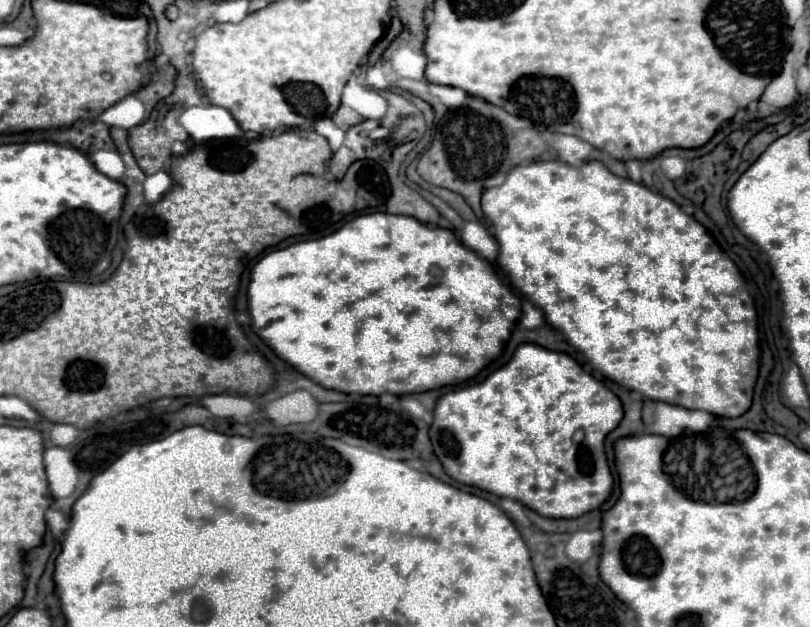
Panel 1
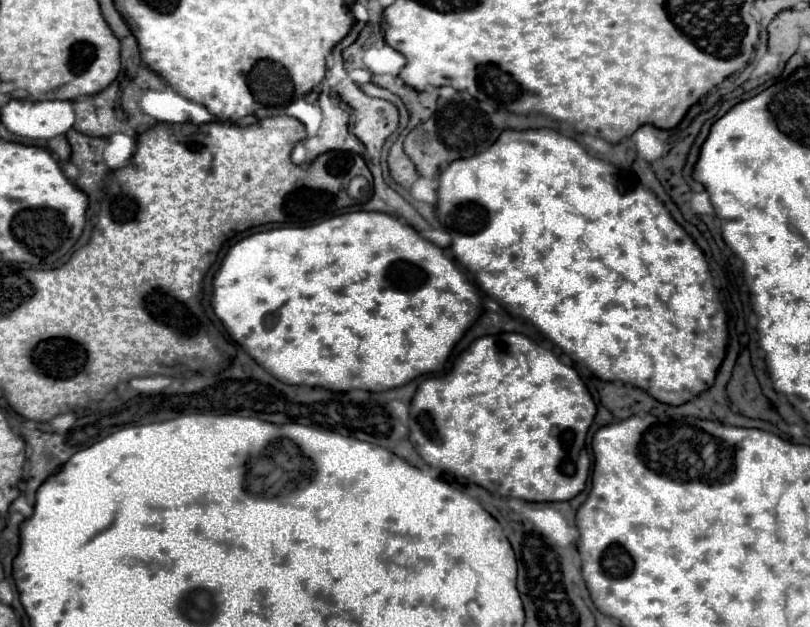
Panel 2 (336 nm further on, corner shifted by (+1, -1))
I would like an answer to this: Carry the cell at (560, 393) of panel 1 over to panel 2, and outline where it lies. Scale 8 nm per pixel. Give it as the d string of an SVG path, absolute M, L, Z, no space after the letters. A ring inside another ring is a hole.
M501 333L501 335L487 335L477 339L471 349L467 349L453 365L451 371L433 375L419 385L413 401L411 401L411 419L409 419L409 439L415 445L417 453L425 459L425 463L429 463L431 467L437 467L441 471L459 475L469 479L471 483L485 487L491 493L497 493L501 497L517 497L523 501L533 501L533 503L557 503L557 501L569 501L575 495L579 495L585 489L587 477L589 477L589 467L591 461L589 459L581 459L581 453L585 451L585 437L587 437L587 429L593 423L593 417L597 413L595 401L591 397L591 393L587 391L585 383L581 381L581 377L577 375L577 371L573 367L563 365L549 349L543 349L541 345L533 343L529 337L519 335L519 333Z

